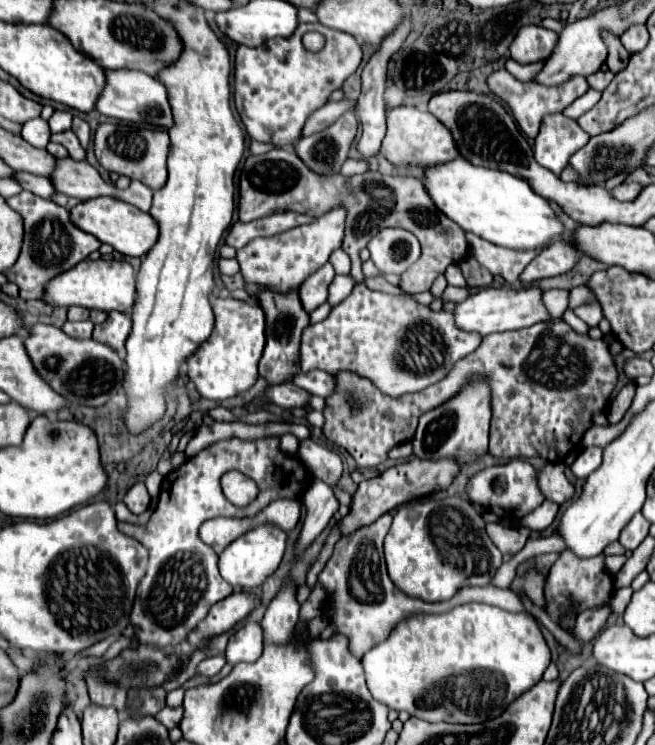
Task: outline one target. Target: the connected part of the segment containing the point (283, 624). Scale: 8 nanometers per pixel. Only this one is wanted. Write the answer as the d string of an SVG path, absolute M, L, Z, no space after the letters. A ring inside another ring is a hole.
M286 580L280 592L268 604L266 614L260 622L264 628L266 644L288 642L288 638L294 632L294 626L298 624L298 612L300 612L300 602L296 600L296 584L292 580Z

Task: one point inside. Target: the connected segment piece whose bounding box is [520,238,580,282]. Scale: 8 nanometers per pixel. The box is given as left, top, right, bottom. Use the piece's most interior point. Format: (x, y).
(561, 256)

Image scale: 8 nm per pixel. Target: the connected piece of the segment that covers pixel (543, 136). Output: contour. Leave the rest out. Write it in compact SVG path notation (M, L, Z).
M564 114L546 116L536 136L534 158L540 166L560 174L568 166L568 158L586 146L588 138L590 136L576 124L576 120L566 118Z

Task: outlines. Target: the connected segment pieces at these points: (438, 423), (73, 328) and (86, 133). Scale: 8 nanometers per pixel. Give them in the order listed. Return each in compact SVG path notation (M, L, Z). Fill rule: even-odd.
M470 376L470 380L460 388L456 396L446 400L446 404L424 412L418 420L416 434L412 438L414 456L418 458L448 458L456 456L464 466L472 464L478 456L488 452L488 420L492 416L490 408L490 384L486 376Z
M86 320L86 322L66 322L62 330L64 330L70 338L86 340L86 338L92 338L92 328L94 328L94 324L92 324L90 320Z
M74 116L74 120L72 120L72 132L78 136L78 140L80 140L80 144L84 148L90 144L90 126L82 118Z

